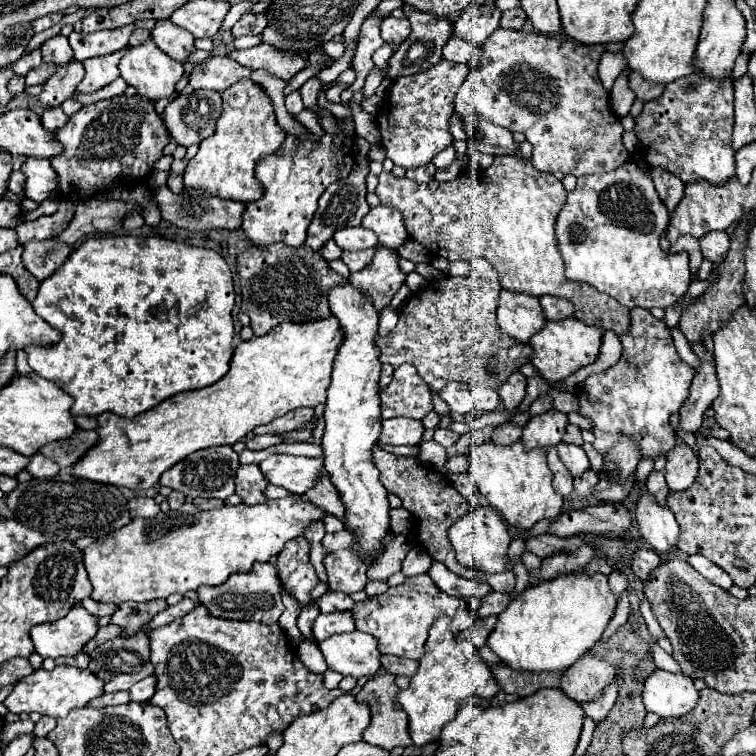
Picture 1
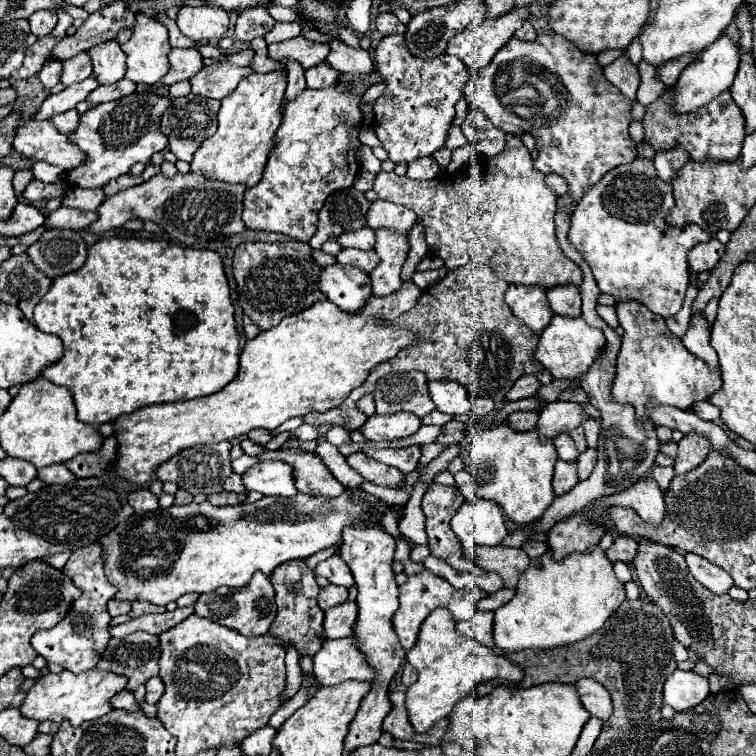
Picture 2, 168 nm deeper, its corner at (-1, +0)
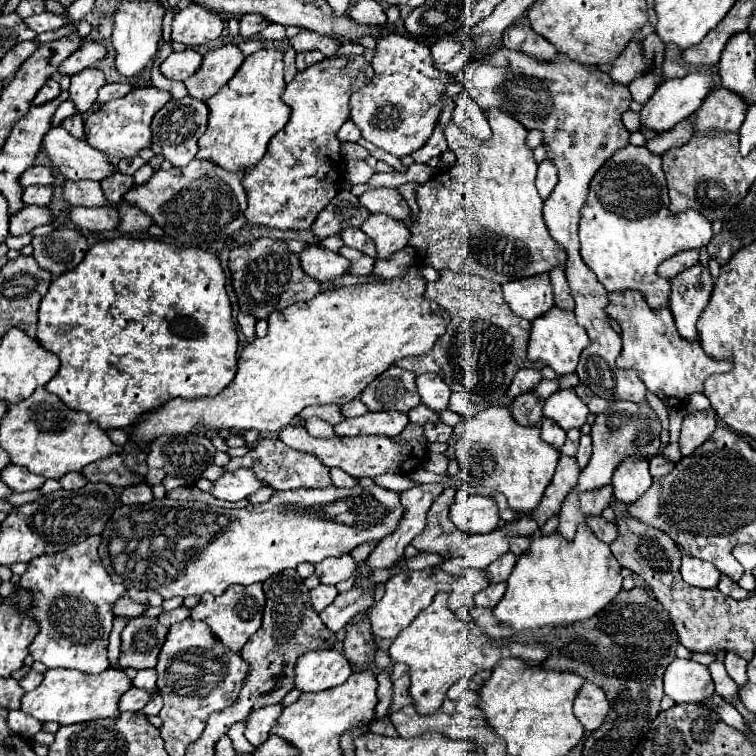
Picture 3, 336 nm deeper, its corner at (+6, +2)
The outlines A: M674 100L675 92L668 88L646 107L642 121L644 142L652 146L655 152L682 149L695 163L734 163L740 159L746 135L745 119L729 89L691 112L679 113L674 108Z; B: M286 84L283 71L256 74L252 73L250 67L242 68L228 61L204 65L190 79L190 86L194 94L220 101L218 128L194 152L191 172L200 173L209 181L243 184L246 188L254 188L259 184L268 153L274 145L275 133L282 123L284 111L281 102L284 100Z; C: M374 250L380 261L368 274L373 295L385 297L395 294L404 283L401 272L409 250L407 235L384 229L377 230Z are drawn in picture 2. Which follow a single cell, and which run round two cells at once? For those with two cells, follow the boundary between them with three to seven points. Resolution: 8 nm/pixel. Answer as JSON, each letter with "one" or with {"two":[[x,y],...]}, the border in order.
{"A":"one","B":{"two":[[251,73],[234,88],[220,101]]},"C":"one"}

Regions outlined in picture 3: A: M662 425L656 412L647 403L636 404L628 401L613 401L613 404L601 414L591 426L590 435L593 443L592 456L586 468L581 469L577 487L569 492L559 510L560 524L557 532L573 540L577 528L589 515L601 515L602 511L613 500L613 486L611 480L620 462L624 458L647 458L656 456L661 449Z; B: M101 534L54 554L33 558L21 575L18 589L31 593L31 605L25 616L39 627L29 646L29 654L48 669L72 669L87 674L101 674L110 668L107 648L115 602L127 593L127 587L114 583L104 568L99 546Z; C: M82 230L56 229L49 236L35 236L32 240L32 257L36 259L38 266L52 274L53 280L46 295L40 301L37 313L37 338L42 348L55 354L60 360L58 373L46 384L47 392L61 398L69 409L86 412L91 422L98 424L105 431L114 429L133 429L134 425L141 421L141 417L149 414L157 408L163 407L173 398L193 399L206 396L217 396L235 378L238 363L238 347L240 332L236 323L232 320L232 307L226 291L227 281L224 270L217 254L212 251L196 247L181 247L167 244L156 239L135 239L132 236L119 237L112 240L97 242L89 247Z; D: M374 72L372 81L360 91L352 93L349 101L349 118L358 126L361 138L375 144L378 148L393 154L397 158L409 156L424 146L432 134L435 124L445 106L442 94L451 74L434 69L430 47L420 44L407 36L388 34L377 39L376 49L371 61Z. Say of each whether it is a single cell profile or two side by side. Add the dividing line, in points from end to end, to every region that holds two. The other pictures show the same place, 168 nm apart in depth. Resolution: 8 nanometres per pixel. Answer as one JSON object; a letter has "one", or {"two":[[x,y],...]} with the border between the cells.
{"A":{"two":[[610,484],[608,483],[585,491],[576,488]]},"B":"one","C":{"two":[[89,247],[84,257],[74,267],[53,278]]},"D":"one"}

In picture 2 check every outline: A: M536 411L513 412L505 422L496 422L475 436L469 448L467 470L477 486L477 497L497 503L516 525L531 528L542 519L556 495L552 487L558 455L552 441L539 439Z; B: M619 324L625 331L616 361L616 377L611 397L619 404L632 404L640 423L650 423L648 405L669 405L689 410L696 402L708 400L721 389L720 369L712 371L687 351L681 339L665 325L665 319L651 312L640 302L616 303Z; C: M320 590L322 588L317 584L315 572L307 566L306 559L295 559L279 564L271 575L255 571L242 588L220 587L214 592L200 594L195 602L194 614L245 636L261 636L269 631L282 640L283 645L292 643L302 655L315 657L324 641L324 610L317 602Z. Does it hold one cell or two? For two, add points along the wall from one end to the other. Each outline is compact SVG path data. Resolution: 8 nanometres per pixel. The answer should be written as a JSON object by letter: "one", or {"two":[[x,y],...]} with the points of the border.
{"A":{"two":[[504,422],[519,432],[535,429]]},"B":"one","C":{"two":[[270,575],[269,577],[275,592],[276,611],[269,630]]}}

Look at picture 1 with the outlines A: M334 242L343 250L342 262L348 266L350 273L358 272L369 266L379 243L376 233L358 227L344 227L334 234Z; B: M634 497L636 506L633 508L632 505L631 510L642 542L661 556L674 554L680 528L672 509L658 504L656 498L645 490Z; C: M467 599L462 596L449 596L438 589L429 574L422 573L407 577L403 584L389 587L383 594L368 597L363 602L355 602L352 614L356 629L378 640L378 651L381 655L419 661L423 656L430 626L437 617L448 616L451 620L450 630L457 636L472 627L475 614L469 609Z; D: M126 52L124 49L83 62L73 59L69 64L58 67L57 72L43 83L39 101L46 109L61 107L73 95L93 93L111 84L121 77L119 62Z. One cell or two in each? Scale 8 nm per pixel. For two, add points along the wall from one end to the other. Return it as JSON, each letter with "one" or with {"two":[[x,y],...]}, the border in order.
{"A":{"two":[[374,249],[345,249],[343,251]]},"B":"one","C":"one","D":{"two":[[83,62],[84,75],[75,88],[75,94]]}}

